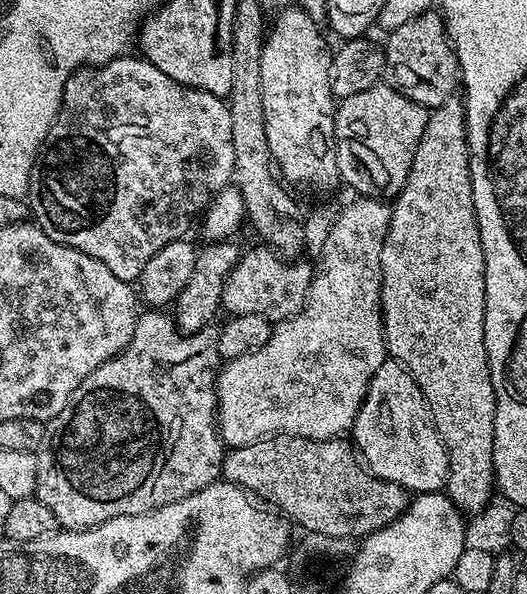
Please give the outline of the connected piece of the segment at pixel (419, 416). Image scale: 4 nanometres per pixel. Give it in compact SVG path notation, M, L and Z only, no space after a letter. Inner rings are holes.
M386 360L378 372L368 381L366 396L358 408L358 416L350 431L351 441L365 467L375 478L398 484L413 495L434 494L443 491L448 484L448 449L436 430L436 419L428 410L422 388L410 376L406 367L395 360Z

